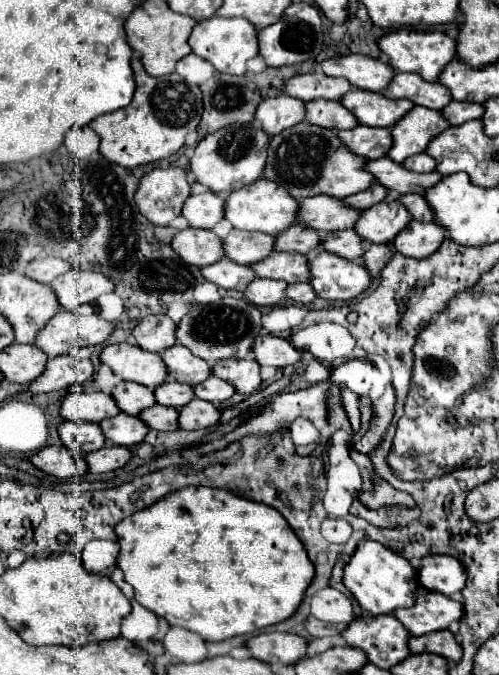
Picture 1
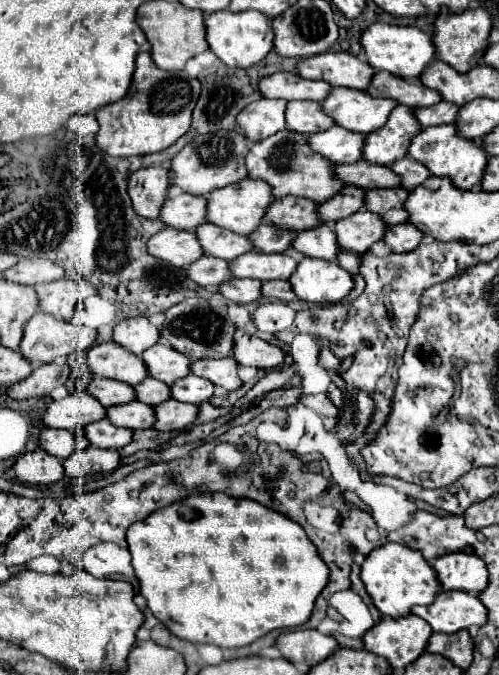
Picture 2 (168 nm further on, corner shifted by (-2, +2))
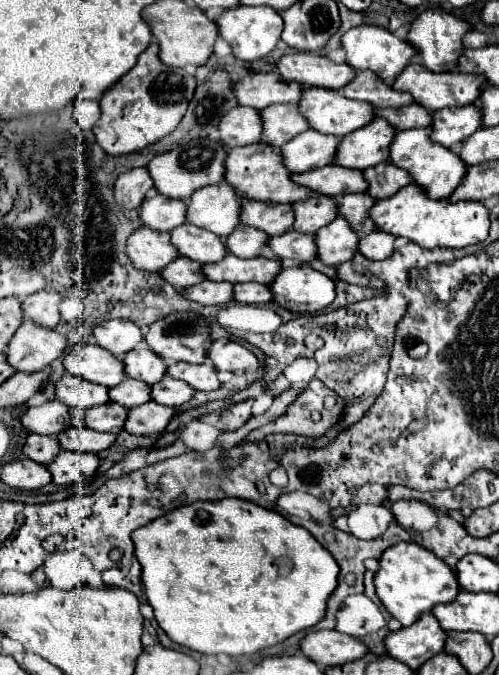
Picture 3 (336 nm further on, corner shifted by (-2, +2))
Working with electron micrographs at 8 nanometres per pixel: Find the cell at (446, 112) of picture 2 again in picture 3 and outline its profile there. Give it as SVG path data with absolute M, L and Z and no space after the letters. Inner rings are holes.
M412 104L408 108L398 108L398 110L376 110L376 116L386 118L398 130L406 130L406 128L428 128L428 126L432 126L430 124L432 122L432 112L426 110L420 104Z

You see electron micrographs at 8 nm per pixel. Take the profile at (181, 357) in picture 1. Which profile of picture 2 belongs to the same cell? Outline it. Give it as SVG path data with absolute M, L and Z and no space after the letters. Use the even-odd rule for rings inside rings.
M166 344L150 346L150 350L142 352L142 360L148 374L166 384L190 374L190 360Z

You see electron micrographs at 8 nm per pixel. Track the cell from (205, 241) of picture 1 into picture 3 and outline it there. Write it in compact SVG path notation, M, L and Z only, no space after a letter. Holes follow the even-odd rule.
M138 228L128 238L126 252L136 268L148 272L160 272L174 262L174 258L180 258L180 252L170 242L170 234L150 228Z

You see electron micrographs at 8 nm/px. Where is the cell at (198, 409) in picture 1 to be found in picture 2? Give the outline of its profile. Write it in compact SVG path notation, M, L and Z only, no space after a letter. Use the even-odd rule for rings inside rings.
M166 400L158 406L154 406L154 430L184 430L186 426L190 426L196 416L198 416L198 408L194 404L184 404L178 400Z

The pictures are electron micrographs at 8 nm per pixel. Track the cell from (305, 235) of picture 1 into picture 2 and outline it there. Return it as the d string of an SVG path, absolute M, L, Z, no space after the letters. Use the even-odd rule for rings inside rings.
M262 222L258 226L258 230L250 232L250 244L254 246L254 250L262 252L262 254L272 254L272 252L284 252L290 248L290 242L294 238L294 232L290 230L280 230L272 224Z

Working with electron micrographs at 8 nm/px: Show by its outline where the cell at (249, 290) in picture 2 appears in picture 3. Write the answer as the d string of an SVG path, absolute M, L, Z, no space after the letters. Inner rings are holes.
M204 280L198 286L186 288L184 294L190 300L196 300L200 304L232 304L232 300L234 300L234 284Z

